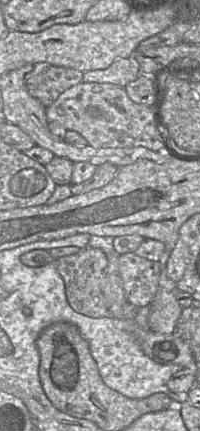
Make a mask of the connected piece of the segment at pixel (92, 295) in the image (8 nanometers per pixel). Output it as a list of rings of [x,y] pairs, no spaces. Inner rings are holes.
[[[87,246],[78,253],[55,260],[57,270],[64,280],[65,292],[70,306],[78,313],[92,318],[111,317],[113,319],[134,319],[138,307],[125,301],[119,314],[112,314],[106,305],[102,292],[102,280],[109,263],[109,256],[98,248]]]

